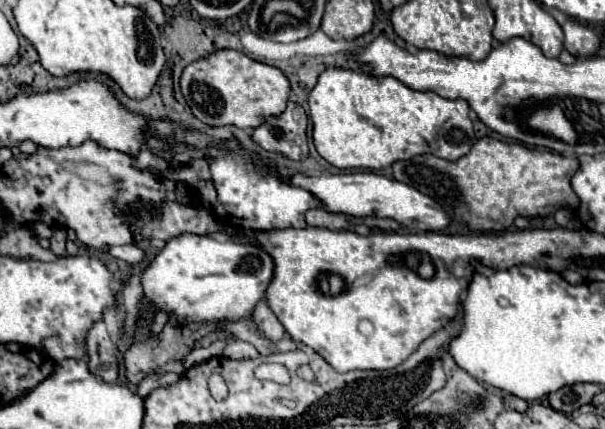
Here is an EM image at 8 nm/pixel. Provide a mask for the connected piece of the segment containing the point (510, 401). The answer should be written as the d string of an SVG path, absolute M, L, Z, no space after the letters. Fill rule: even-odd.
M508 394L508 396L502 396L502 402L504 402L504 406L506 406L506 408L510 408L510 410L516 410L516 412L524 412L524 410L528 408L528 402L526 402L526 400L522 400L522 398L516 398L516 396L512 396L512 394Z

